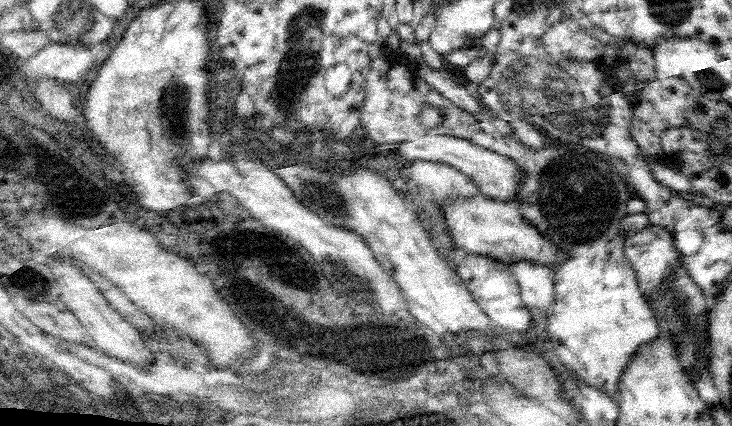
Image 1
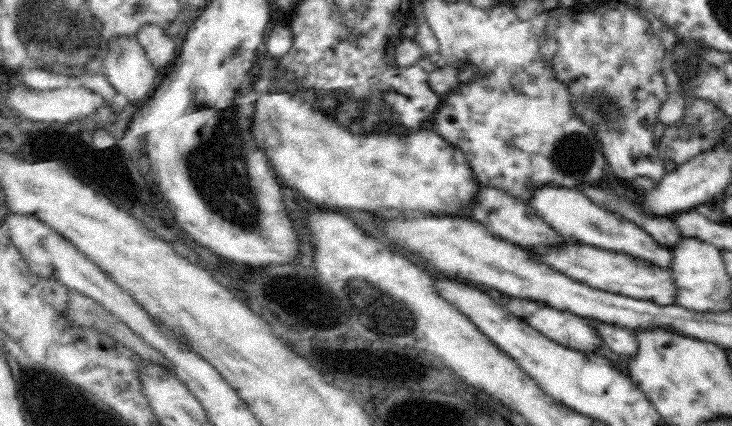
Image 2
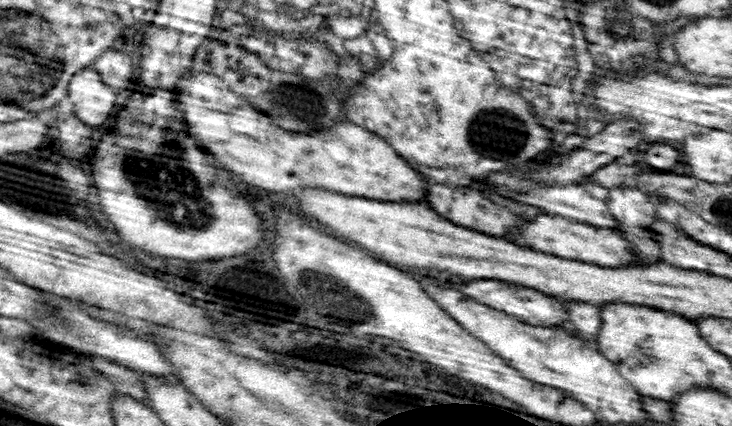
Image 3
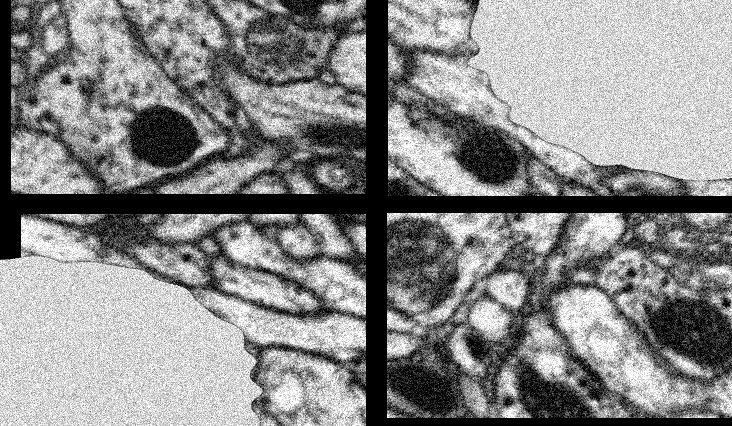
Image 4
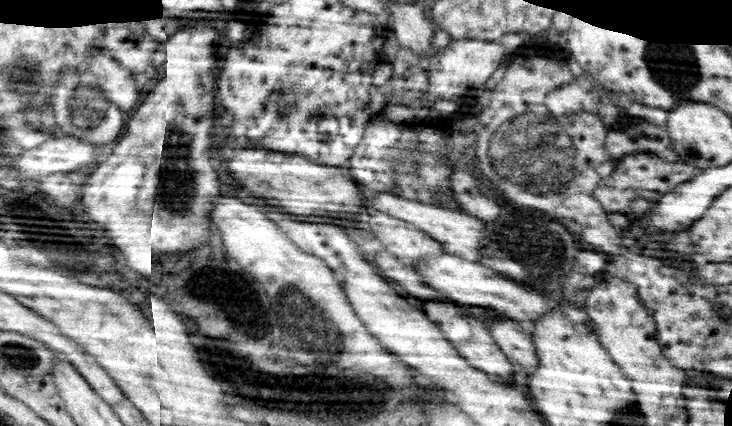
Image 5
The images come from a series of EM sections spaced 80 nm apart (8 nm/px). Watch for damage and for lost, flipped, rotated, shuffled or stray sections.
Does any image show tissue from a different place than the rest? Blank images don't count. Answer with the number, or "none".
none

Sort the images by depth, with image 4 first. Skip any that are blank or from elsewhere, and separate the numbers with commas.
4, 3, 2, 5, 1

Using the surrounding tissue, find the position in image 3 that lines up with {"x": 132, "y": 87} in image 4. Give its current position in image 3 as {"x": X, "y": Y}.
{"x": 462, "y": 88}

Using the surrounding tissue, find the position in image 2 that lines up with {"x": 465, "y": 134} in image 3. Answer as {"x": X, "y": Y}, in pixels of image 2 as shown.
{"x": 543, "y": 150}

